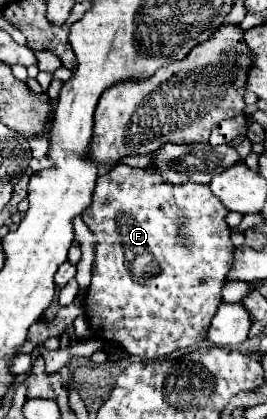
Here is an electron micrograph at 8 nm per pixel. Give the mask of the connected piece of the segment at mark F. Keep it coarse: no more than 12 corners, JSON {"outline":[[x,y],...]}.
{"outline":[[116,165],[92,335],[142,359],[194,347],[230,271],[209,184]]}

